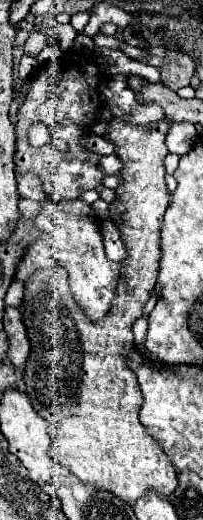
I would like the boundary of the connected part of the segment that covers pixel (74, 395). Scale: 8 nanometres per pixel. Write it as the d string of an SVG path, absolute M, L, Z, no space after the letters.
M111 117L107 125L109 129L103 133L103 139L115 145L115 155L123 163L123 169L117 173L121 185L113 189L115 201L109 205L109 211L129 253L127 259L121 261L123 273L119 275L119 285L115 289L117 295L115 301L111 301L107 317L103 317L103 321L91 321L83 315L83 311L79 311L79 305L75 305L67 283L69 277L63 267L53 265L35 271L31 275L31 281L27 281L25 285L25 297L21 303L23 325L31 341L31 357L27 357L23 381L27 385L31 405L49 423L49 433L53 437L53 459L75 473L81 481L99 485L105 491L111 491L115 497L121 497L127 503L135 503L137 497L147 493L147 489L155 491L159 497L169 497L177 487L177 475L171 461L165 457L159 441L155 441L155 437L149 437L145 425L139 421L139 405L143 405L143 395L139 393L135 373L127 369L127 353L131 353L133 345L131 325L141 317L141 311L149 301L149 295L157 281L161 257L159 229L163 225L163 213L171 201L163 179L163 159L169 153L165 147L169 117L163 117L163 121L157 121L155 125L127 125L127 121Z

